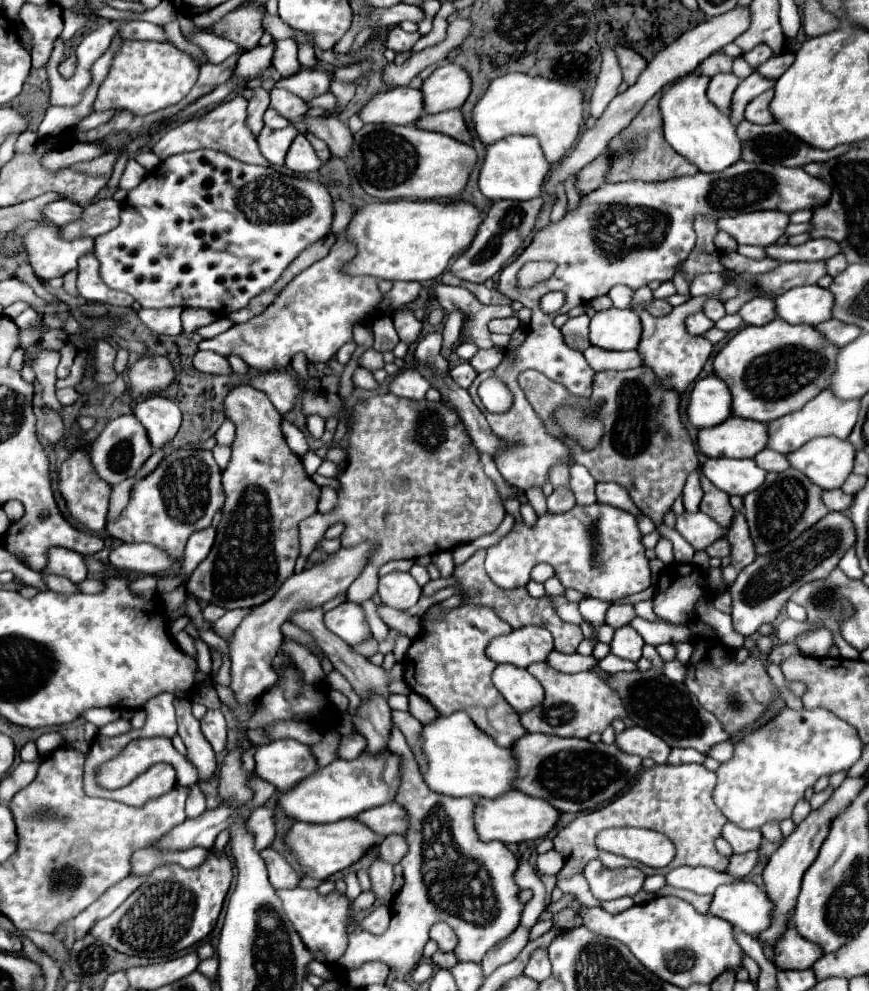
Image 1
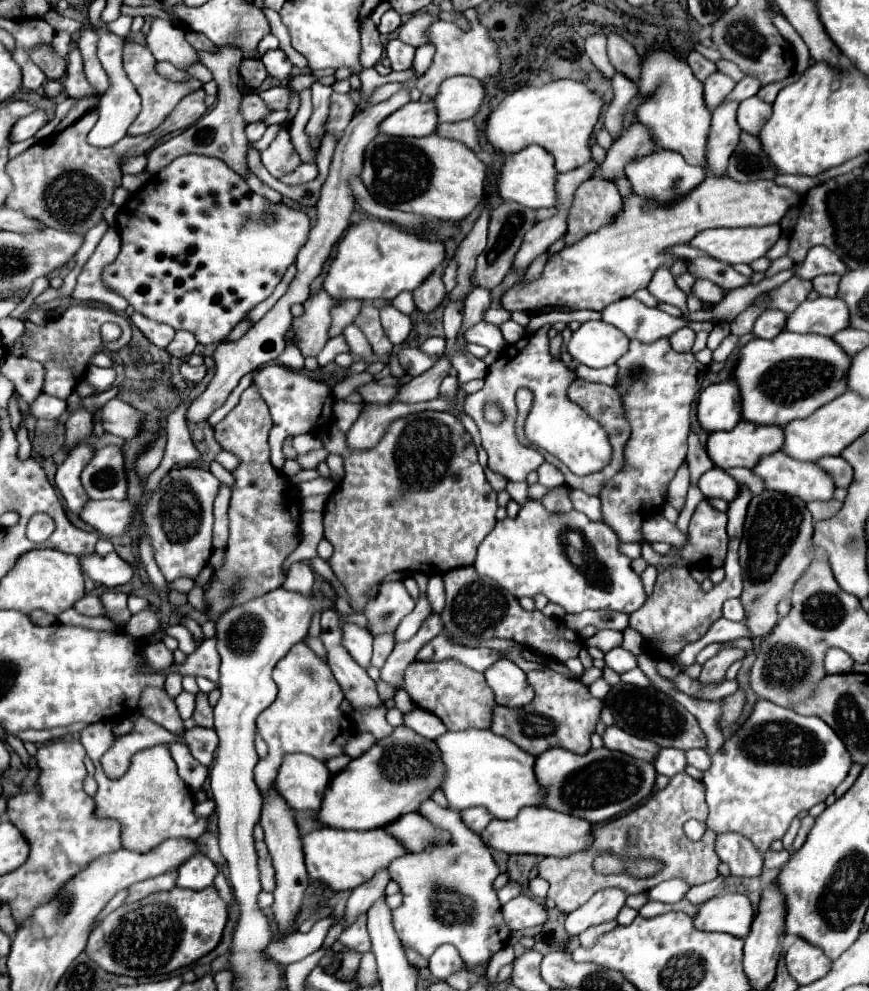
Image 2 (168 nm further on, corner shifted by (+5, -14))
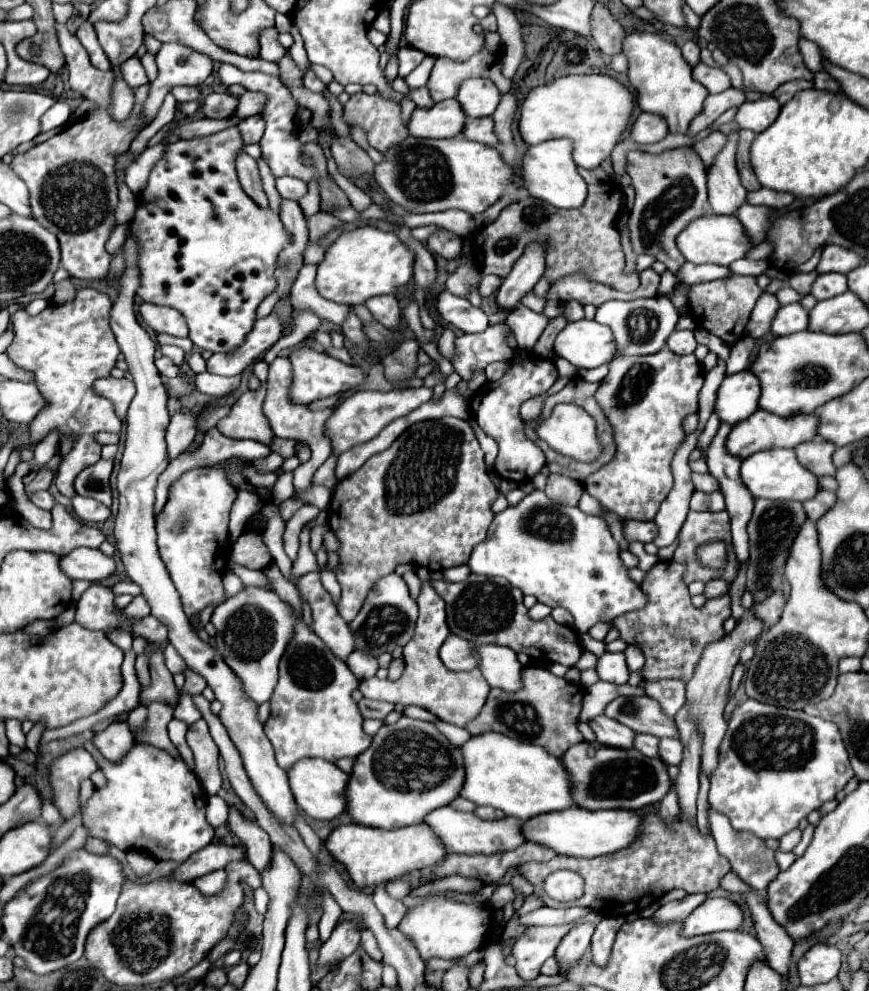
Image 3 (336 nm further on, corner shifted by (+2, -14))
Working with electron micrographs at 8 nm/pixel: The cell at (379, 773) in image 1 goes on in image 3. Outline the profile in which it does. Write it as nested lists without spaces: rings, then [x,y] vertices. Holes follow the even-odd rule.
[[[402,716],[392,726],[384,724],[372,738],[370,748],[354,760],[354,770],[346,786],[346,814],[352,818],[352,822],[372,828],[394,830],[402,826],[412,826],[422,822],[424,814],[436,810],[438,806],[446,806],[450,800],[454,800],[460,792],[462,782],[464,782],[464,766],[460,748],[452,746],[432,722]]]

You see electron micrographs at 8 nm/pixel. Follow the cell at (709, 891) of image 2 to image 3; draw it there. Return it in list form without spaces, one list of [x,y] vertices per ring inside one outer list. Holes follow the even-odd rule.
[[[688,894],[682,900],[672,900],[660,906],[660,910],[654,914],[654,920],[658,922],[672,922],[672,920],[684,920],[694,908],[698,908],[706,900],[706,894]]]

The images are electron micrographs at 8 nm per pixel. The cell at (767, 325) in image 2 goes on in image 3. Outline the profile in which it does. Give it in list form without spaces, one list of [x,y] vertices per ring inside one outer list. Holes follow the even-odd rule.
[[[796,302],[796,304],[788,304],[788,306],[778,308],[778,312],[772,320],[770,332],[774,336],[788,336],[792,332],[806,330],[806,326],[808,326],[808,312]]]

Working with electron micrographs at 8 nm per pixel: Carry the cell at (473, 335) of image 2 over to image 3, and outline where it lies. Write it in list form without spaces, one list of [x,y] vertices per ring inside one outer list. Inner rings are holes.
[[[448,290],[438,296],[436,308],[444,322],[456,326],[466,334],[480,334],[488,328],[488,316],[480,308],[474,308],[468,300],[454,296]]]

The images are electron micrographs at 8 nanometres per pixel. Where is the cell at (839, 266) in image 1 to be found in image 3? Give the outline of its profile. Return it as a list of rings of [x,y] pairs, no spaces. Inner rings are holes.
[[[830,272],[830,274],[818,274],[814,286],[812,286],[812,294],[818,300],[828,300],[834,298],[838,294],[844,294],[848,290],[846,286],[846,276],[838,274],[838,272]]]

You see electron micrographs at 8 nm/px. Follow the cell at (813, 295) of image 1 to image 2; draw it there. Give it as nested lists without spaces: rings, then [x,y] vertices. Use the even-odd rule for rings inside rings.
[[[817,298],[805,300],[793,314],[789,314],[785,330],[797,334],[821,334],[833,336],[837,330],[849,326],[847,304],[841,298]]]

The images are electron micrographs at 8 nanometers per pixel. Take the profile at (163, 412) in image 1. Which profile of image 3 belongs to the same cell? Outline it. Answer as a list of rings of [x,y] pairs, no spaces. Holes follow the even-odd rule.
[[[84,288],[76,294],[76,298],[72,302],[66,302],[62,306],[48,306],[46,310],[42,310],[36,316],[26,314],[24,310],[18,310],[12,314],[12,326],[14,326],[16,336],[14,336],[14,342],[8,346],[6,354],[10,356],[10,360],[16,366],[26,368],[36,374],[36,386],[42,392],[42,396],[46,398],[46,408],[38,414],[38,420],[34,420],[30,424],[32,438],[44,438],[50,432],[50,428],[58,428],[62,434],[78,436],[72,452],[62,460],[60,470],[54,478],[58,490],[66,498],[76,496],[76,490],[74,490],[76,474],[80,474],[80,470],[84,470],[86,466],[92,466],[94,462],[101,459],[102,446],[94,440],[94,434],[96,432],[120,434],[120,430],[122,430],[122,420],[116,418],[116,410],[112,410],[112,402],[108,402],[106,398],[92,392],[92,382],[98,380],[100,374],[110,374],[110,370],[114,368],[116,358],[120,354],[120,348],[118,348],[116,338],[110,328],[110,310],[112,310],[112,302],[110,302],[108,294],[98,292],[94,288]]]

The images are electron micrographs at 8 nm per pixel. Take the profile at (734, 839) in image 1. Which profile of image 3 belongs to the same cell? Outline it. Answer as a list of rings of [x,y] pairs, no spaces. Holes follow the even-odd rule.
[[[708,810],[708,820],[710,820],[710,832],[716,840],[716,846],[718,846],[718,852],[722,856],[728,858],[732,870],[752,888],[760,890],[760,888],[766,888],[774,878],[776,874],[780,872],[776,860],[774,860],[774,852],[764,844],[764,840],[760,840],[760,850],[758,850],[758,838],[752,834],[752,832],[744,832],[744,830],[734,830],[728,822],[728,818],[716,810]]]

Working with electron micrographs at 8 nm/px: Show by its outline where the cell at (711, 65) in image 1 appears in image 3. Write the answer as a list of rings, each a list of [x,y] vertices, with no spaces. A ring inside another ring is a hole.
[[[684,42],[682,56],[690,66],[696,66],[700,62],[700,46],[696,42]]]

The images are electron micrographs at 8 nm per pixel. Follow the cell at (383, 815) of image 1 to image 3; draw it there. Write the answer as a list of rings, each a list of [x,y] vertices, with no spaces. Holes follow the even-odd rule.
[[[442,806],[438,810],[432,810],[422,820],[442,842],[446,854],[496,854],[496,852],[508,852],[524,844],[522,838],[522,820],[516,818],[504,818],[498,822],[486,822],[476,818],[474,814],[456,812],[450,806]],[[504,834],[504,836],[498,836]]]

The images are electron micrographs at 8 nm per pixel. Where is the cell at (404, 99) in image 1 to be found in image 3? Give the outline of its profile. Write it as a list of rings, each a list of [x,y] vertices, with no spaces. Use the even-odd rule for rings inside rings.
[[[444,100],[430,108],[416,108],[406,128],[408,134],[416,138],[452,138],[462,132],[464,118],[456,100]]]

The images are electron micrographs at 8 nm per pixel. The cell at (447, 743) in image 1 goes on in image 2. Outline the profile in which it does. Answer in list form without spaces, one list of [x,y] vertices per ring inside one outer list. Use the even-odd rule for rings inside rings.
[[[469,728],[463,732],[447,732],[435,742],[445,762],[443,792],[453,810],[485,806],[495,818],[513,820],[523,806],[543,804],[547,792],[535,778],[535,756],[505,736],[497,736],[491,730]]]

